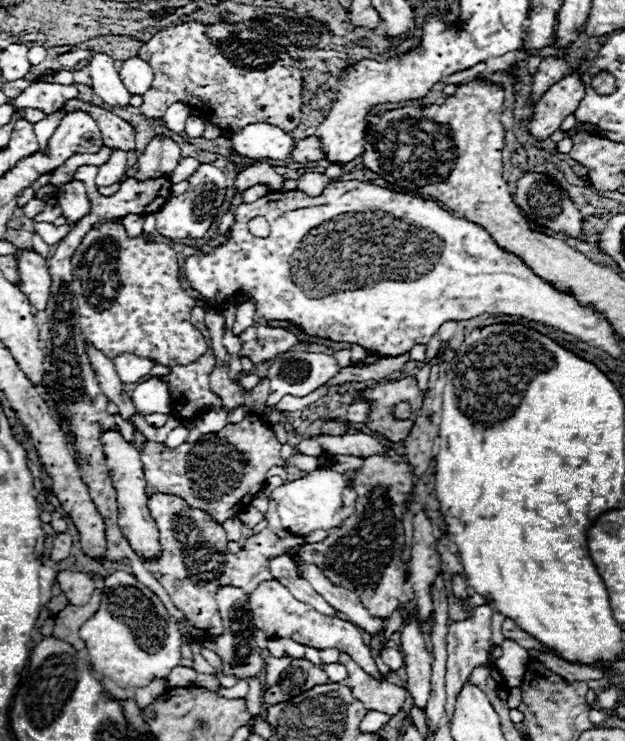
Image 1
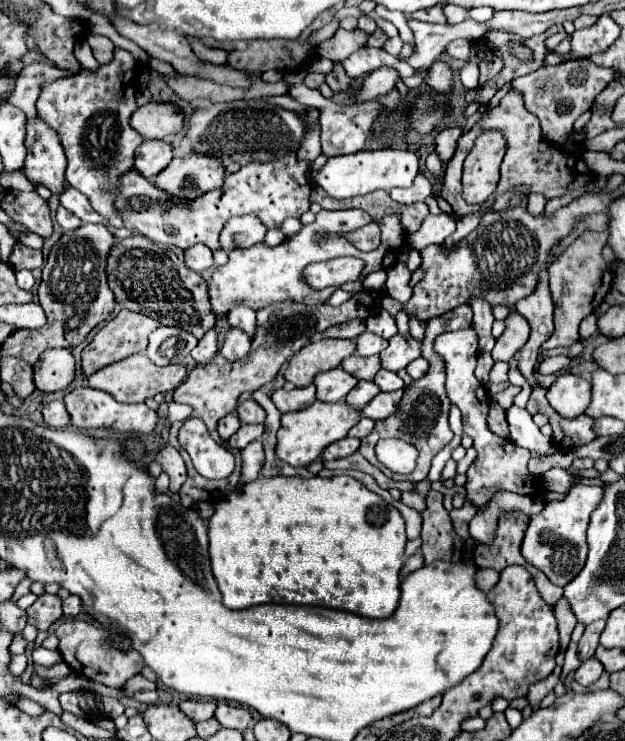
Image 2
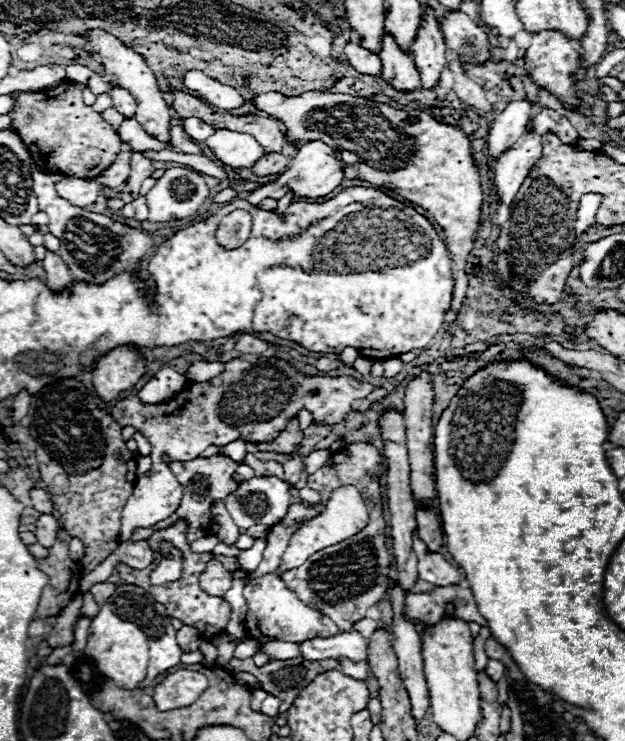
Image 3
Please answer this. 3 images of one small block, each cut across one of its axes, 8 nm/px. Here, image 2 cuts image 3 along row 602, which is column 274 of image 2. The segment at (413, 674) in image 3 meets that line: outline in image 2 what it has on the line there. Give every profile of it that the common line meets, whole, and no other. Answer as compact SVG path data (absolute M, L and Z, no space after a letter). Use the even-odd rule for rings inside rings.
M314 384L306 386L306 388L292 388L292 390L274 390L272 392L272 402L276 404L276 408L284 414L284 412L292 412L292 410L304 410L306 406L310 406L316 400L316 388Z

